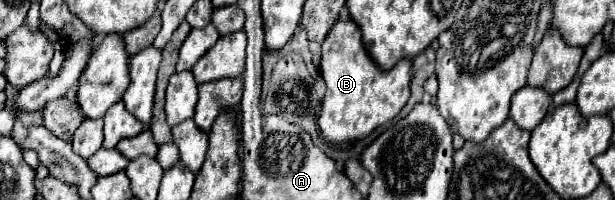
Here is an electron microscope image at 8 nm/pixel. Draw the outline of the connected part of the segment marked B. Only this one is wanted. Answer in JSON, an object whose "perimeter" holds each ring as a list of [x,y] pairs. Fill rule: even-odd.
{"perimeter":[[[338,19],[322,43],[320,73],[326,83],[326,95],[322,99],[322,111],[318,117],[320,133],[330,143],[342,143],[362,139],[372,129],[394,119],[410,97],[412,61],[402,59],[392,69],[382,71],[362,43],[358,25],[352,19]]]}

